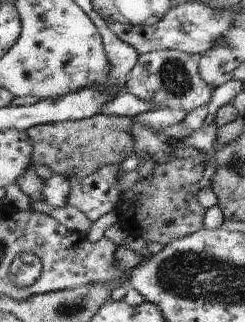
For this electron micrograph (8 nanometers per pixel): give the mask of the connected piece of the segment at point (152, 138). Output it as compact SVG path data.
M131 122L132 128L130 128L130 132L132 132L132 136L134 136L134 154L138 158L139 162L150 162L152 159L156 165L164 164L167 161L171 161L176 159L173 157L171 153L174 149L183 147L182 138L186 138L186 136L190 136L194 130L186 129L183 126L183 122L178 122L178 124L172 124L172 126L168 126L168 128L164 128L164 130L151 129L147 126L144 126L140 123Z

